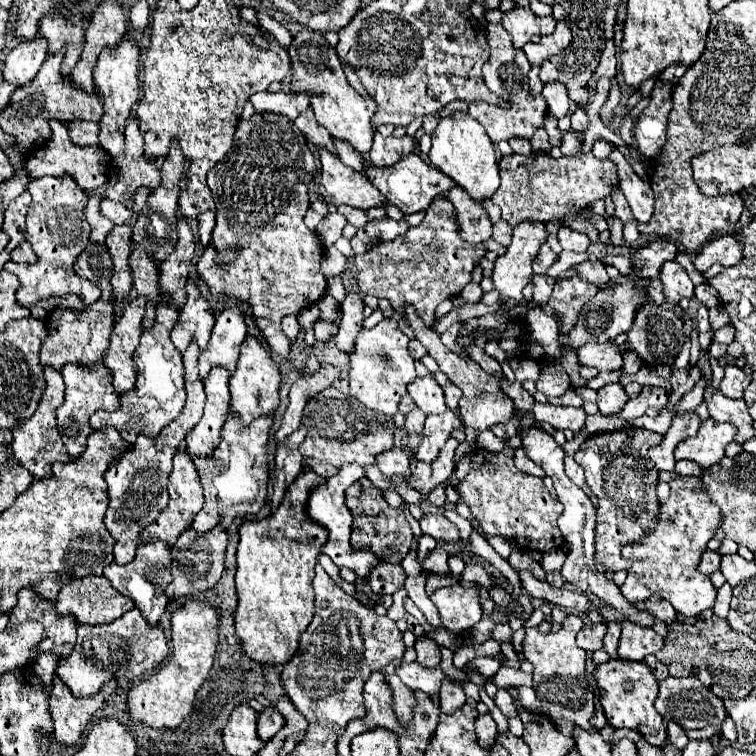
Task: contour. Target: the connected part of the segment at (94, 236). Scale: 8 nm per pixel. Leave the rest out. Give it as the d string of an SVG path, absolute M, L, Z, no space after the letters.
M97 195L89 197L89 203L85 207L85 219L91 225L91 241L103 243L107 233L113 229L113 223L99 213L99 197Z

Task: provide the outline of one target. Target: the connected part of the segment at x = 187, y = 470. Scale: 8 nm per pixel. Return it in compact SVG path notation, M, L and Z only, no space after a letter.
M177 451L173 457L173 471L169 477L169 505L159 513L159 517L141 533L143 541L151 541L151 539L159 539L159 541L177 541L177 537L191 527L193 517L199 513L201 505L203 505L203 489L199 485L199 475L197 469L191 461L191 457L187 457L187 451Z

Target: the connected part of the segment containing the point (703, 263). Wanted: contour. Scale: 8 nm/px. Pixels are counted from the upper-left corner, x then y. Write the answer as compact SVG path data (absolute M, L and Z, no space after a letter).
M725 235L719 239L707 241L707 245L703 245L693 265L699 273L703 273L715 263L719 263L721 267L729 267L729 265L737 265L741 259L743 259L743 243L739 241L739 237Z

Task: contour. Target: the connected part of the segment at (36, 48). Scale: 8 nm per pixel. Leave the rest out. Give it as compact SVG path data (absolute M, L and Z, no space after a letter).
M37 37L27 43L19 43L5 59L3 77L7 83L17 83L19 87L33 81L43 61L47 59L47 39Z

